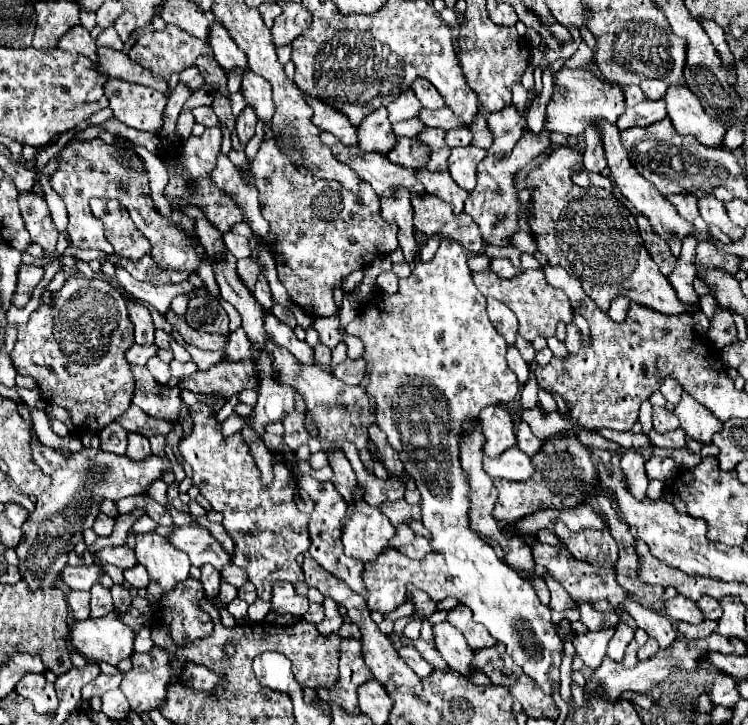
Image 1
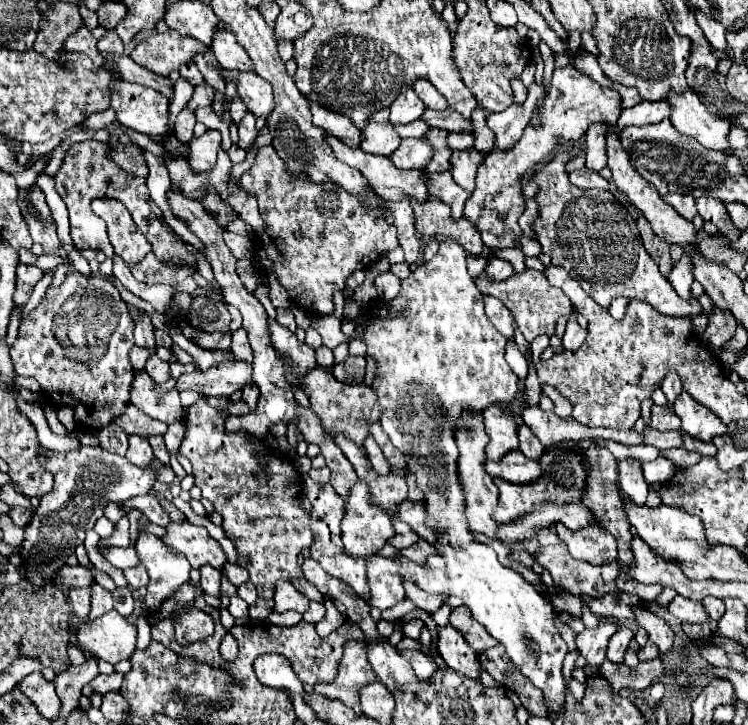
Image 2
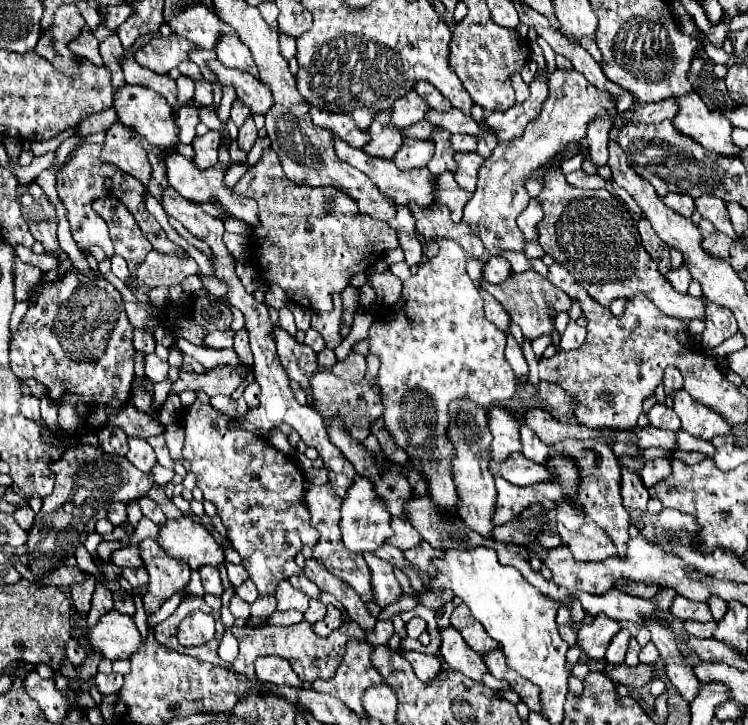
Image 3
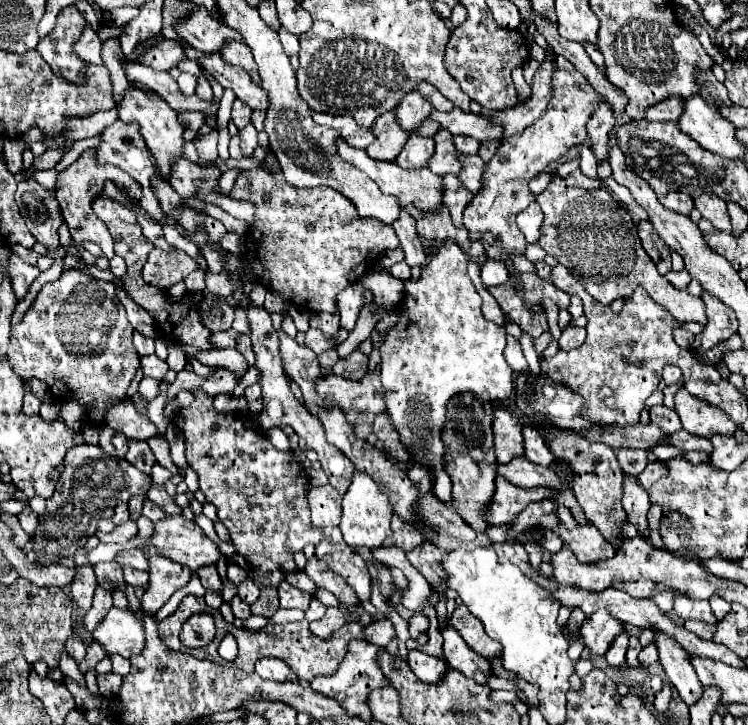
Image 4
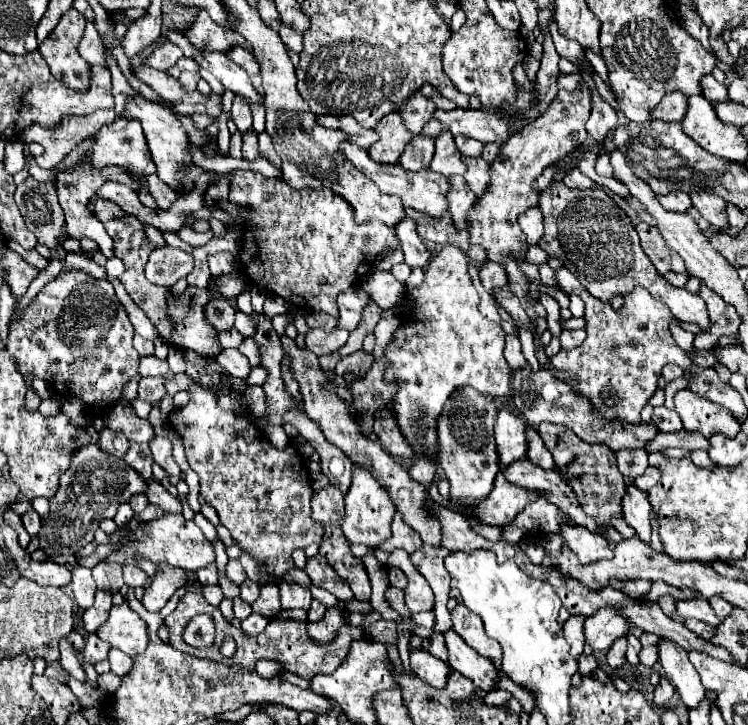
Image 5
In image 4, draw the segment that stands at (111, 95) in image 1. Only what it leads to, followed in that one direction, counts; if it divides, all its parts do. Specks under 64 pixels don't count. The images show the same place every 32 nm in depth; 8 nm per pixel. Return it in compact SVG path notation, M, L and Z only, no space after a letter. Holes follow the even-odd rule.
M132 88L126 98L122 100L120 108L118 108L118 116L120 120L130 120L130 122L138 122L140 124L140 130L142 130L142 136L156 160L156 168L158 168L158 174L164 182L170 182L172 178L172 162L178 160L178 158L184 158L184 152L182 152L182 146L184 146L184 128L182 128L182 122L178 122L178 112L174 112L166 102L158 100L158 96L154 94L144 94L142 90L138 88Z

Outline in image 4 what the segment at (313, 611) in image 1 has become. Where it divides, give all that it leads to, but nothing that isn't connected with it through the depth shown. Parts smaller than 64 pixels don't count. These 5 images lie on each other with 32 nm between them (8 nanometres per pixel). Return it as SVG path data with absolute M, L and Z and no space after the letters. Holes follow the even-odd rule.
M312 598L312 602L310 602L310 608L306 610L306 620L308 620L308 622L320 620L320 618L324 616L324 612L326 612L326 606L324 606L320 600Z

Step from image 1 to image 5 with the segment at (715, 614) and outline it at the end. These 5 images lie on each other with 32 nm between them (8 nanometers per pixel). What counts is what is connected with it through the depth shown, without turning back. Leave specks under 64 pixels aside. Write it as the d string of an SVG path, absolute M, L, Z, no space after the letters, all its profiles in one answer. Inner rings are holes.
M712 596L710 600L710 606L714 608L714 612L716 612L716 616L720 618L720 620L724 620L724 618L728 618L730 616L730 612L732 612L732 604L730 602L726 602L722 596Z

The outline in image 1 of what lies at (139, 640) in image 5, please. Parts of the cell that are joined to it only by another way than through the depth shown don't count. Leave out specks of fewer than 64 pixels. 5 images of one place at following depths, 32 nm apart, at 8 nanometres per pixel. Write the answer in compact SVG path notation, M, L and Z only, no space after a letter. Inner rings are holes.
M118 612L102 618L88 618L70 628L70 646L88 660L108 662L116 666L134 652L134 630L120 620Z

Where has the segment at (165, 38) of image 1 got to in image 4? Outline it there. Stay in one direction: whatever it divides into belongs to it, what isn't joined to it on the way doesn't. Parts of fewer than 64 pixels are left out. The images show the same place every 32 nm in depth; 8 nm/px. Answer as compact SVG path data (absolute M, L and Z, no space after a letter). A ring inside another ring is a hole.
M158 40L142 58L140 62L156 68L156 70L170 70L172 66L176 66L184 56L184 46L174 42L174 40Z

